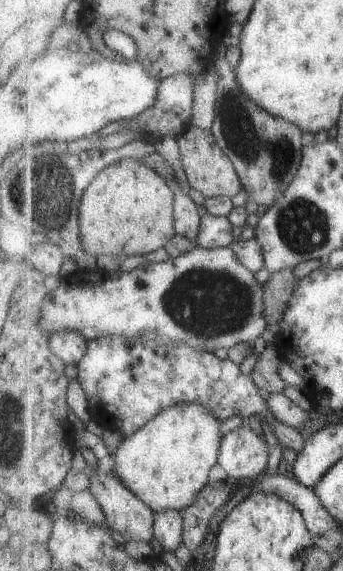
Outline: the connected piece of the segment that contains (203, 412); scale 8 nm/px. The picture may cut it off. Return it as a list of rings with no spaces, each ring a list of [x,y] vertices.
[[[200,403],[175,404],[155,416],[131,437],[124,439],[112,456],[115,470],[118,471],[119,477],[157,513],[170,509],[184,513],[199,499],[201,492],[207,488],[210,482],[210,472],[219,463],[224,440],[220,436],[220,430],[222,430],[222,421],[210,407]]]

